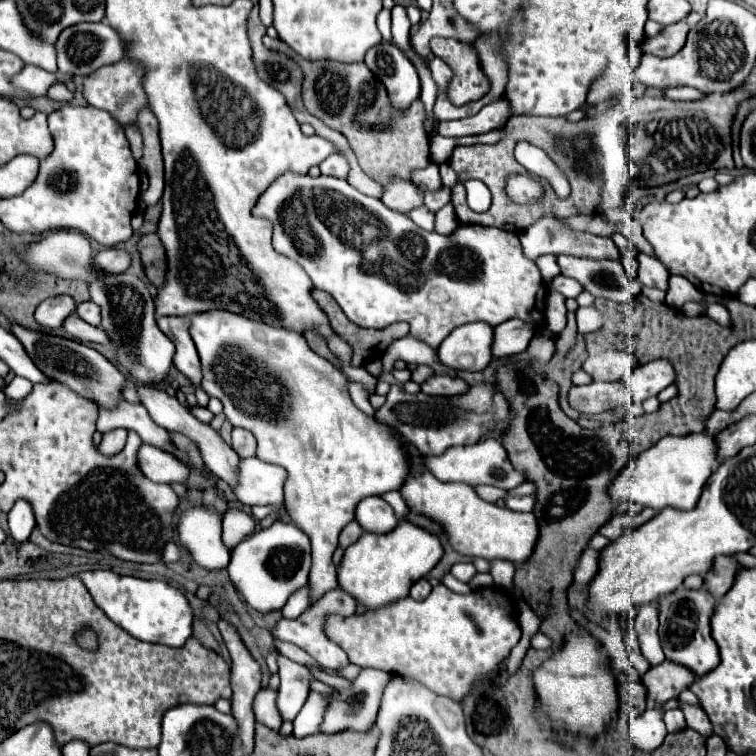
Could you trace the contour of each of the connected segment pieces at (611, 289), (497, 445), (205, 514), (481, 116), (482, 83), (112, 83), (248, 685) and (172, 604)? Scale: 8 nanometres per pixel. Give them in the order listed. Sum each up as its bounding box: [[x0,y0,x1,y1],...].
[[558,255,642,303],[420,437,526,489],[180,507,230,569],[438,95,512,137],[432,39,490,105],[82,59,148,127],[218,619,262,753],[78,571,194,647]]

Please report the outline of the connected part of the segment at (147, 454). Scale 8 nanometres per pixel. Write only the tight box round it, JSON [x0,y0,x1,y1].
[138,445,190,483]

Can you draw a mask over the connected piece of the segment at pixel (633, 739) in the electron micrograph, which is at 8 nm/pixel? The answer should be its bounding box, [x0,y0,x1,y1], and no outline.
[630,707,666,751]

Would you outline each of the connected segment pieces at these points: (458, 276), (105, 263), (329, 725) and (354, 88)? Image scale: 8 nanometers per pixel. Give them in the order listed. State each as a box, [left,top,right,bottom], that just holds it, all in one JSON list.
[[252,171,546,349],[96,249,132,273],[322,669,392,733],[264,37,430,185]]

